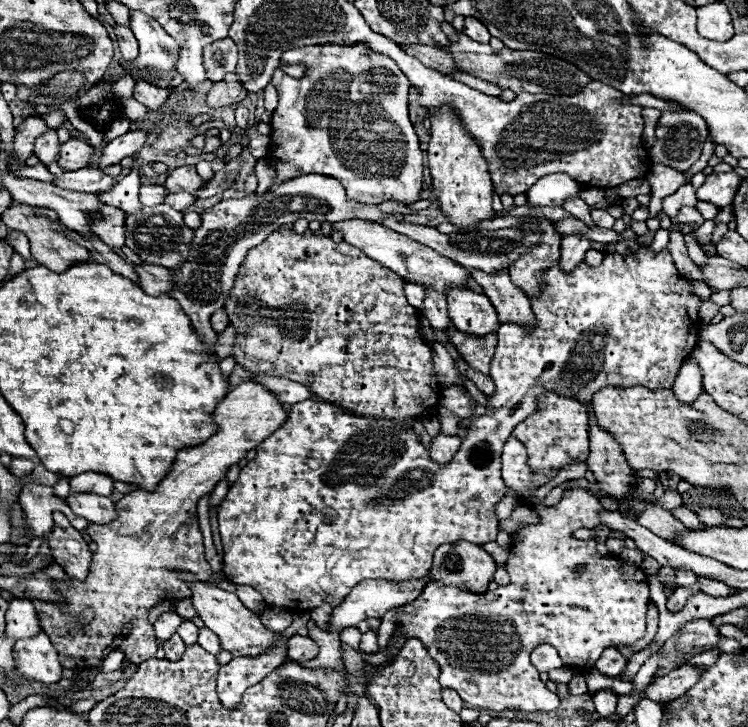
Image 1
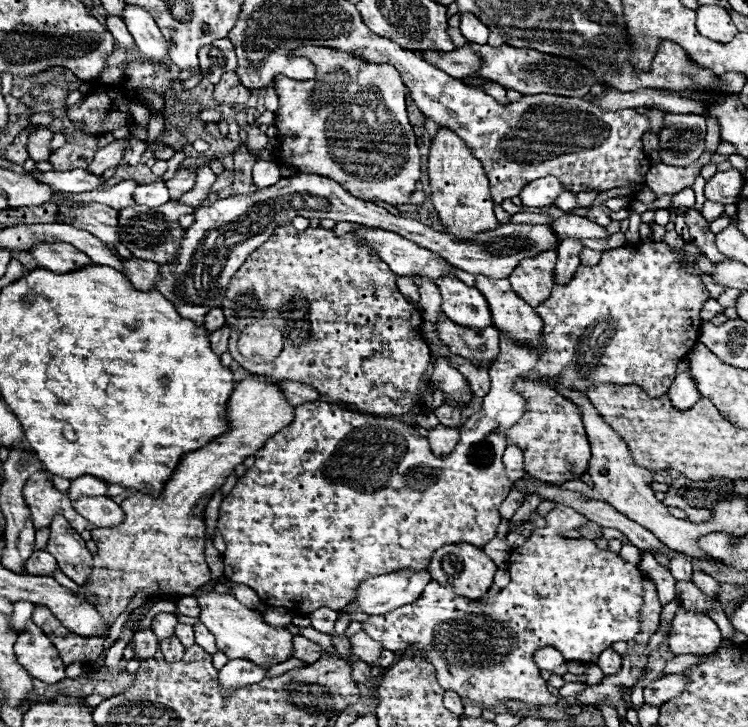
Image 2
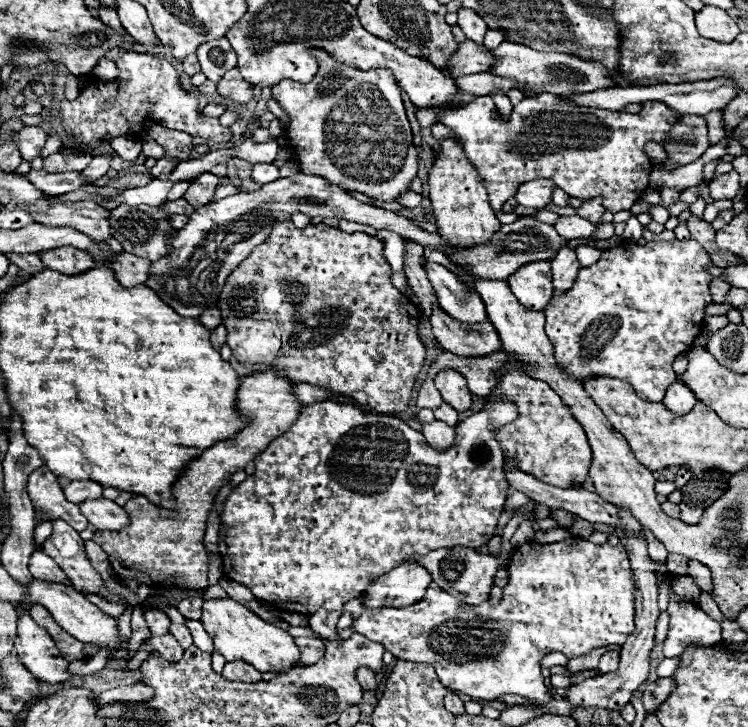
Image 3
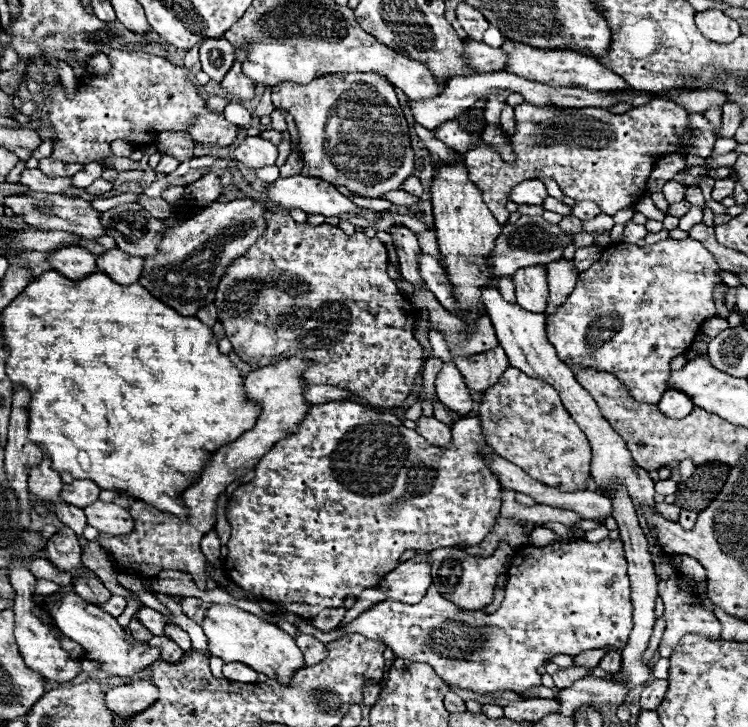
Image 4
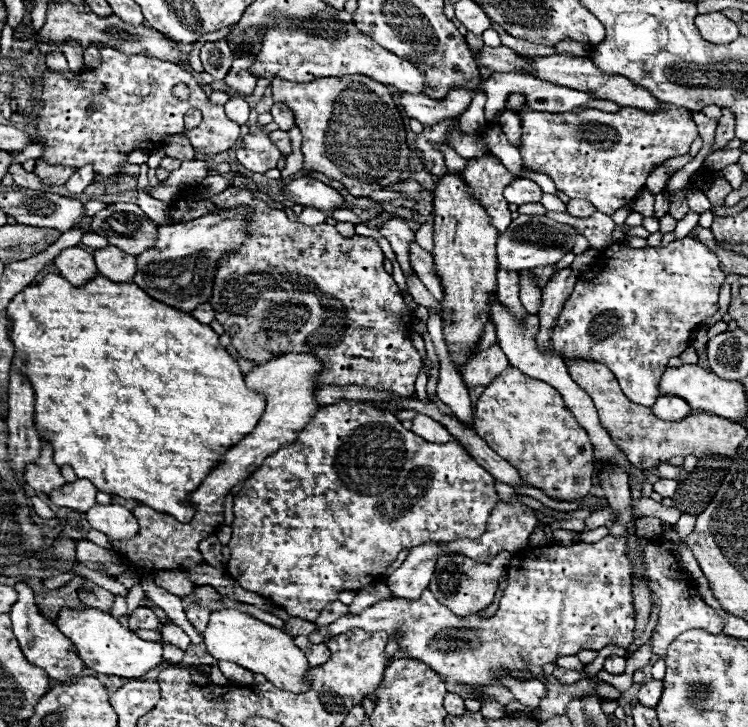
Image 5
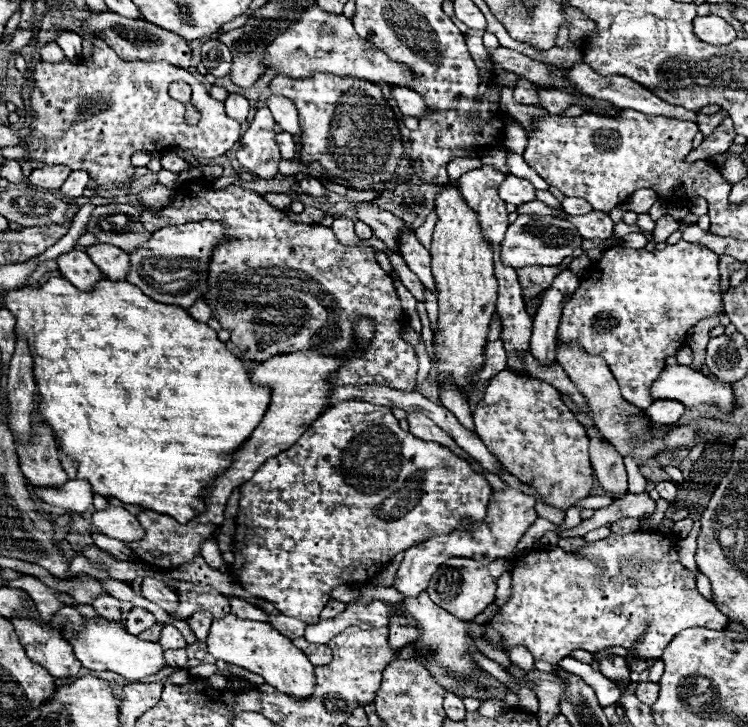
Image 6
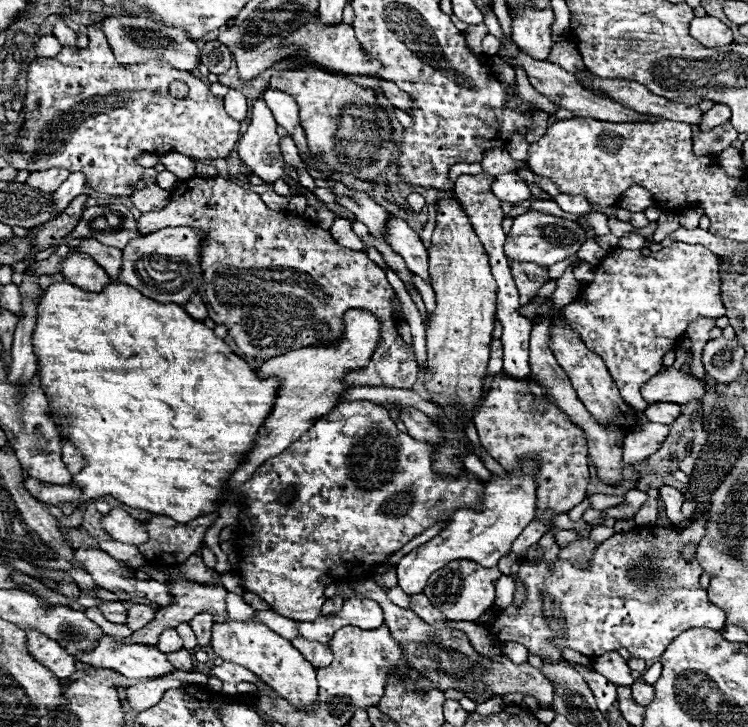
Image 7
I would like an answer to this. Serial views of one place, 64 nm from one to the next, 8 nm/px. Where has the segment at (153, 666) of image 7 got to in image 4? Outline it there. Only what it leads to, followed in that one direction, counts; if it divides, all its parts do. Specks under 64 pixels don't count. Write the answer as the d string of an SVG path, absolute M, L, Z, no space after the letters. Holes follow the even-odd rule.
M70 592L66 594L62 600L54 600L50 602L48 598L44 600L48 612L54 618L54 624L58 626L58 630L78 642L84 650L84 660L96 660L100 662L100 670L106 674L114 674L120 678L130 678L134 674L138 674L140 670L148 668L150 664L154 664L156 660L160 660L160 652L158 648L148 646L146 642L138 642L134 640L118 622L114 616L110 616L108 612L104 612L100 606L88 604L84 602L78 594Z

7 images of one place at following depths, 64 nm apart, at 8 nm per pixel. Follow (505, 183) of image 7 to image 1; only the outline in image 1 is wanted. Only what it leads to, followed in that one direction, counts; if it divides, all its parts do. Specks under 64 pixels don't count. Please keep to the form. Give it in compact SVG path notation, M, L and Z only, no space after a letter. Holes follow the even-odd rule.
M548 174L526 190L526 198L530 206L562 206L568 196L580 196L580 192L582 188L570 176Z

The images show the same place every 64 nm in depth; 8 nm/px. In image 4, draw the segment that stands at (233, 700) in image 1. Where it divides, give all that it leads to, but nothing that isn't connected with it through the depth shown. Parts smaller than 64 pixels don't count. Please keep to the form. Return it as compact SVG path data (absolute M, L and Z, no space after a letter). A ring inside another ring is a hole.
M228 662L222 666L222 672L224 672L224 678L232 680L232 682L244 682L244 684L256 684L256 672L244 664L238 664L238 662Z

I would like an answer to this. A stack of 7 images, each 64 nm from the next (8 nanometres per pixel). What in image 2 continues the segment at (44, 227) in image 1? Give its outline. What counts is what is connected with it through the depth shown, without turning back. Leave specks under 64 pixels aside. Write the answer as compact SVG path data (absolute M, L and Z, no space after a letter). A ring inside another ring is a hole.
M64 242L36 244L30 252L42 268L48 268L58 274L66 274L76 268L86 268L92 264L84 252L80 252L72 244L64 244Z

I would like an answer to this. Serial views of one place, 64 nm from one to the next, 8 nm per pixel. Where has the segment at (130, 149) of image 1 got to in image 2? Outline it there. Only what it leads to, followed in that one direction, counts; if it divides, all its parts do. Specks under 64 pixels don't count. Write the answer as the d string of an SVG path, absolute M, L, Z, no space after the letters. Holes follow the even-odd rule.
M114 140L112 144L100 148L96 152L96 156L94 156L94 160L92 160L92 164L90 164L88 170L94 172L94 174L98 174L98 176L102 176L108 168L116 168L116 164L122 160L124 146L126 146L124 140Z

